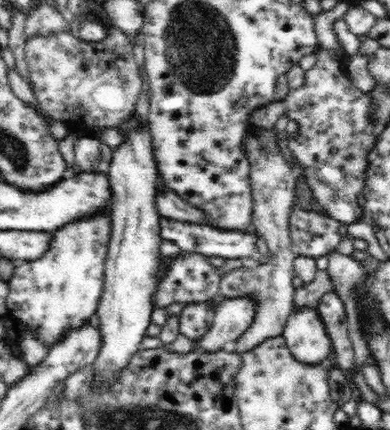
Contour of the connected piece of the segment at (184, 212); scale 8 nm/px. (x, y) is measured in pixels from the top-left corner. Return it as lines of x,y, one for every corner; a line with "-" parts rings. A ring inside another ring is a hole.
167,190
164,194
156,194
155,201
158,212
163,218
173,219
178,222
189,222
198,226
208,225
205,215
196,207
181,199
177,193

